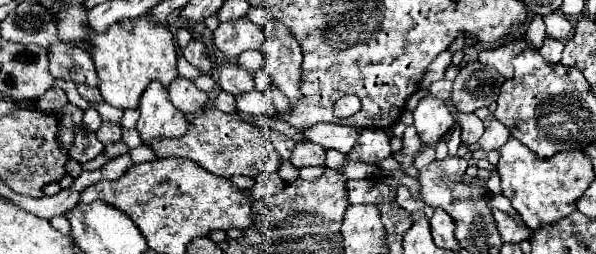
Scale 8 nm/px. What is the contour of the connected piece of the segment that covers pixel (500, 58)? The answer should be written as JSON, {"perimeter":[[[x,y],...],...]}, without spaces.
{"perimeter":[[[512,40],[504,46],[498,46],[498,48],[490,48],[490,50],[482,50],[478,60],[484,64],[484,66],[492,66],[496,68],[504,78],[510,78],[514,74],[514,68],[512,68],[512,58],[516,54],[520,54],[524,50],[526,42],[524,40]]]}

